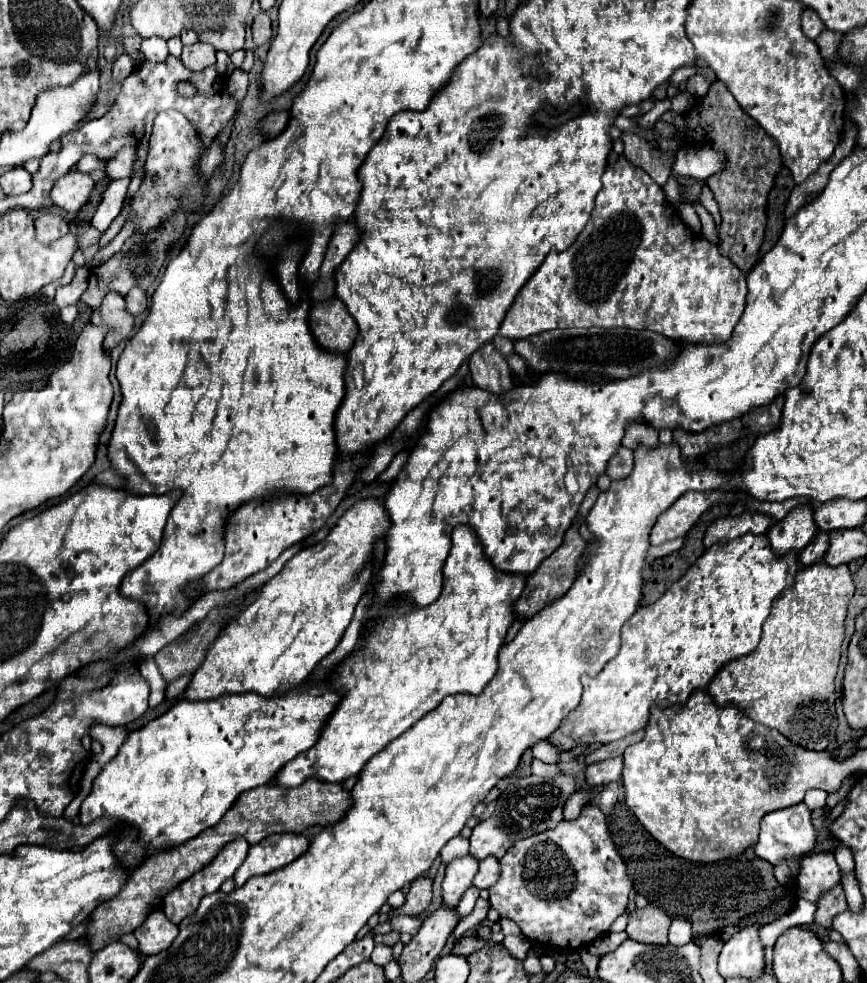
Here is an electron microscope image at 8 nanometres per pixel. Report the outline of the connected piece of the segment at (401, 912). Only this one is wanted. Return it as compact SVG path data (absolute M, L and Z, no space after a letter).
M418 878L406 896L406 902L400 908L390 910L388 916L390 916L390 920L394 920L398 916L420 916L430 908L430 902L432 902L432 880Z

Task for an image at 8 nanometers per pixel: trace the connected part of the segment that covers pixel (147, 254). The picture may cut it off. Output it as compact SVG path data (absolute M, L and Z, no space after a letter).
M178 208L170 218L166 218L156 230L150 230L148 234L142 232L134 232L128 240L126 246L114 254L110 260L106 260L104 264L92 268L92 274L88 278L88 288L82 294L82 302L86 302L90 308L98 308L98 304L102 302L102 298L108 292L118 292L122 296L128 294L128 290L132 286L140 286L142 290L148 290L148 286L156 280L160 268L164 266L164 258L166 258L166 250L170 248L170 244L174 244L186 226L186 214L182 208Z

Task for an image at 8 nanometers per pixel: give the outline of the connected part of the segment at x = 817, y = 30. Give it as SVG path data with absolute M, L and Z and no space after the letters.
M806 8L802 12L802 32L806 34L806 38L816 40L822 32L826 30L826 26L822 24L822 20L818 18L818 14L812 8Z

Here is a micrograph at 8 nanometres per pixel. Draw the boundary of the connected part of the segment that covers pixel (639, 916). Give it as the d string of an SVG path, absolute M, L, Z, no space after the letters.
M646 906L632 914L626 932L630 940L642 944L668 944L668 928L670 916L656 906Z

